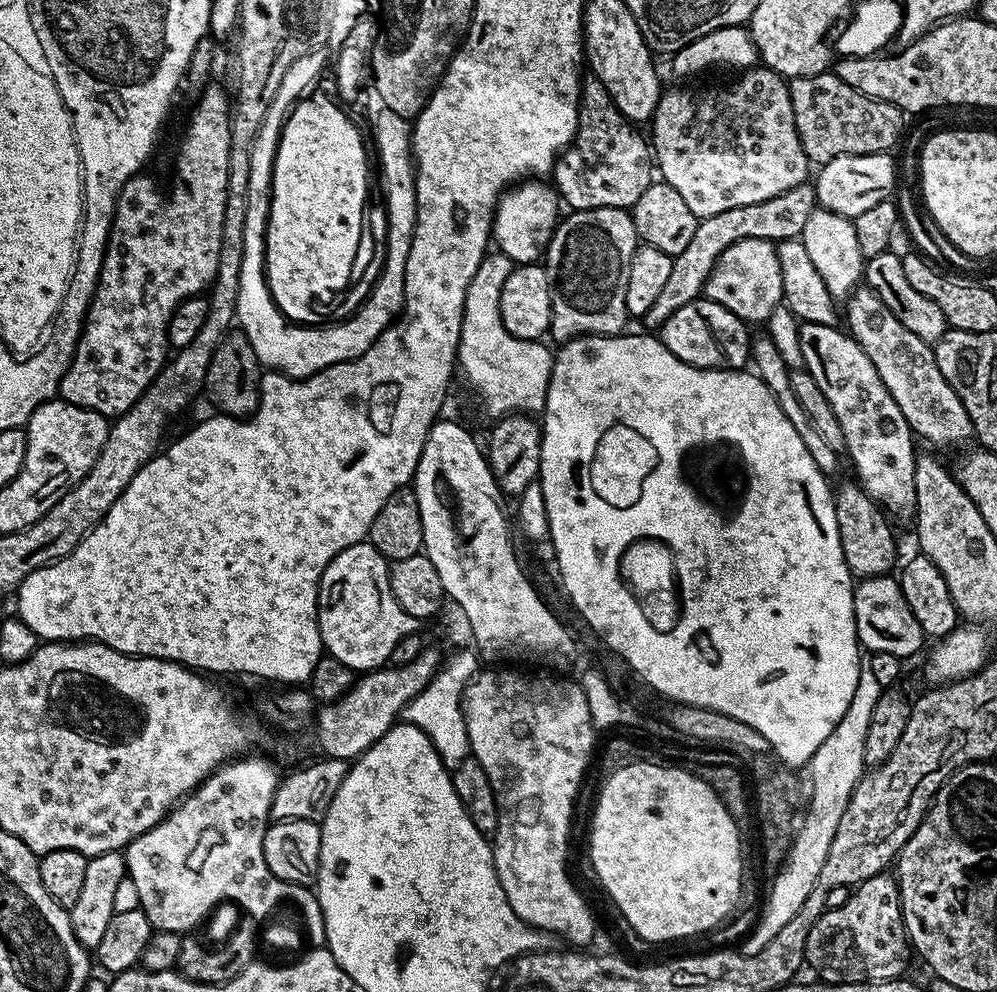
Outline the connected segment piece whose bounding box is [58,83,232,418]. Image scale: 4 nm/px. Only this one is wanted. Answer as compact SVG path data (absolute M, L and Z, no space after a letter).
M211 84L201 94L200 105L193 110L188 120L188 133L180 144L180 157L176 160L180 184L173 186L169 196L163 196L148 174L141 174L128 180L116 199L116 213L112 216L100 281L96 284L88 313L84 315L84 331L80 333L72 364L60 383L59 399L74 406L89 408L109 418L129 412L166 363L164 351L170 348L168 323L177 306L211 289L218 274L222 218L226 214L228 197L232 116L229 93L228 96L224 93L222 85Z

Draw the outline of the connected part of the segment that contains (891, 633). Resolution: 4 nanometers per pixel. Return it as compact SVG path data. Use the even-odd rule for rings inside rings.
M895 575L875 576L859 581L855 585L852 597L856 639L869 653L881 652L907 658L926 643L922 626L918 626L918 618L914 618L914 610L910 610L900 589L899 579Z

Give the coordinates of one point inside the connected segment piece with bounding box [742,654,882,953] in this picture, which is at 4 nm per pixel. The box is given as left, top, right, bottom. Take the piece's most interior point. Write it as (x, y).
(837, 766)

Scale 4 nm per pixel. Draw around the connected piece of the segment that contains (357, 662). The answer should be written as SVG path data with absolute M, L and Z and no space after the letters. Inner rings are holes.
M361 542L342 550L326 566L320 579L316 621L323 651L363 674L385 667L398 638L417 631L418 622L394 598L388 581L389 561L373 544Z

